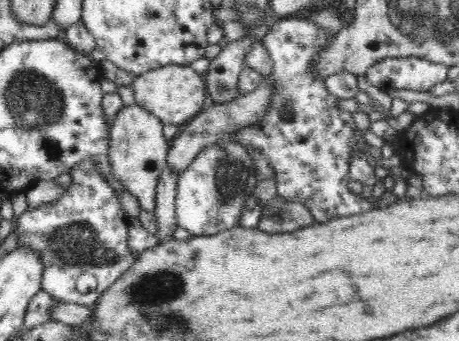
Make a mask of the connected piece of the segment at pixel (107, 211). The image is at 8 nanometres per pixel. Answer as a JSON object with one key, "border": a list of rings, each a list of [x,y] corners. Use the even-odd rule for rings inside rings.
{"border":[[[84,163],[76,164],[71,169],[71,176],[73,179],[72,184],[69,188],[61,195],[59,199],[52,203],[42,204],[37,208],[33,208],[28,210],[26,207],[19,205],[18,207],[18,220],[16,221],[16,230],[18,230],[18,246],[28,246],[28,248],[32,248],[32,250],[38,252],[40,254],[40,260],[42,260],[42,264],[44,264],[44,271],[42,271],[42,290],[52,294],[57,300],[65,301],[66,303],[77,303],[78,305],[83,305],[84,307],[94,307],[96,303],[98,303],[98,297],[110,287],[112,283],[116,283],[132,265],[134,265],[134,261],[140,257],[140,253],[138,252],[130,252],[130,246],[128,246],[128,229],[129,229],[129,221],[131,220],[125,215],[124,205],[119,205],[119,201],[117,200],[117,195],[115,191],[106,189],[102,180],[100,179],[100,175],[98,175],[98,168],[87,168],[87,165]],[[82,273],[90,273],[97,279],[97,286],[95,289],[88,291],[87,293],[81,293],[76,288],[76,280]]]}

